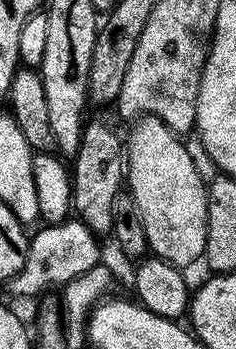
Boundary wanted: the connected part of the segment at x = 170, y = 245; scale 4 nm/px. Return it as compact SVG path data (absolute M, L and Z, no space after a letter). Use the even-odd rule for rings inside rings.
M145 116L133 125L124 149L124 177L144 223L149 252L170 265L187 267L206 252L207 182L198 174L185 140L163 121Z

